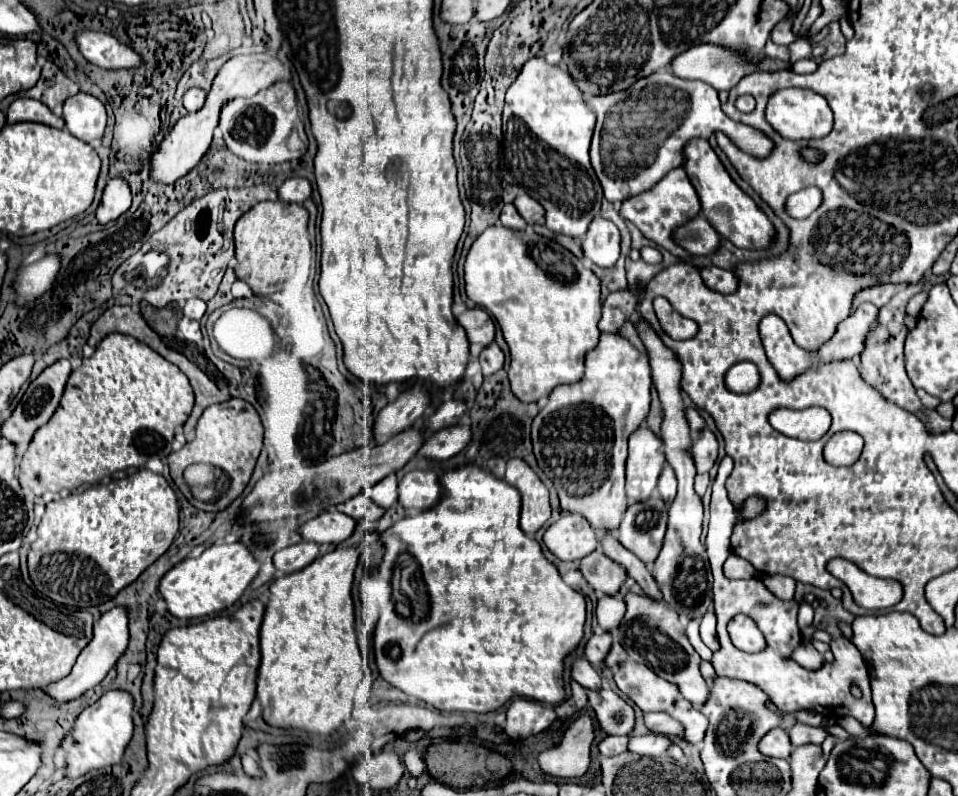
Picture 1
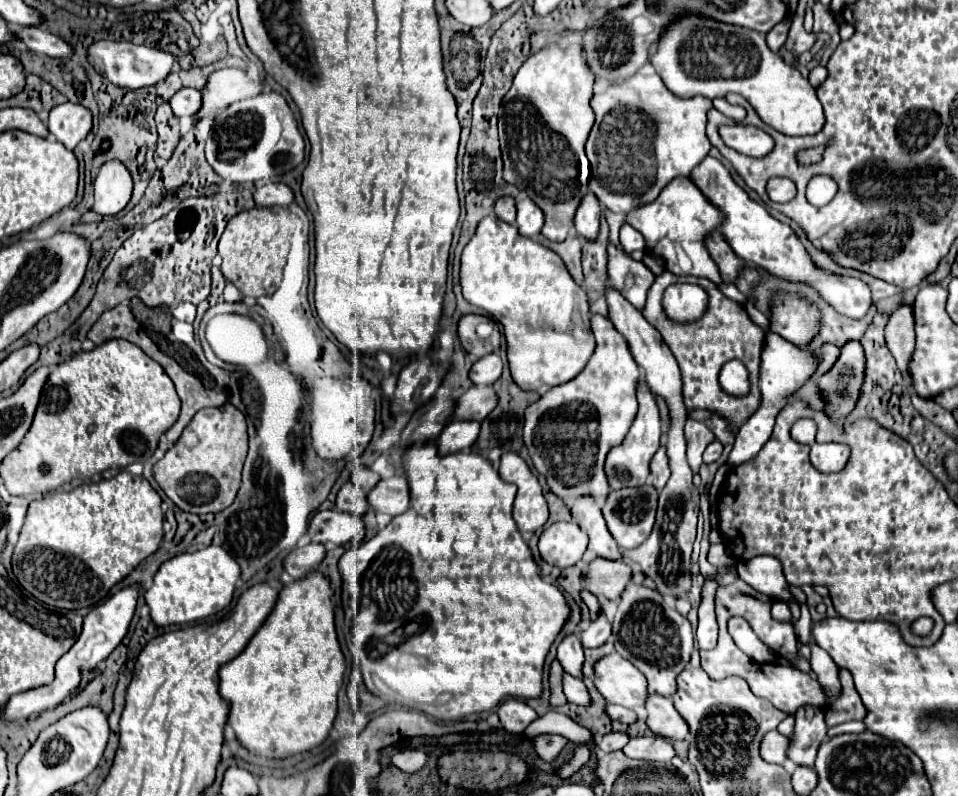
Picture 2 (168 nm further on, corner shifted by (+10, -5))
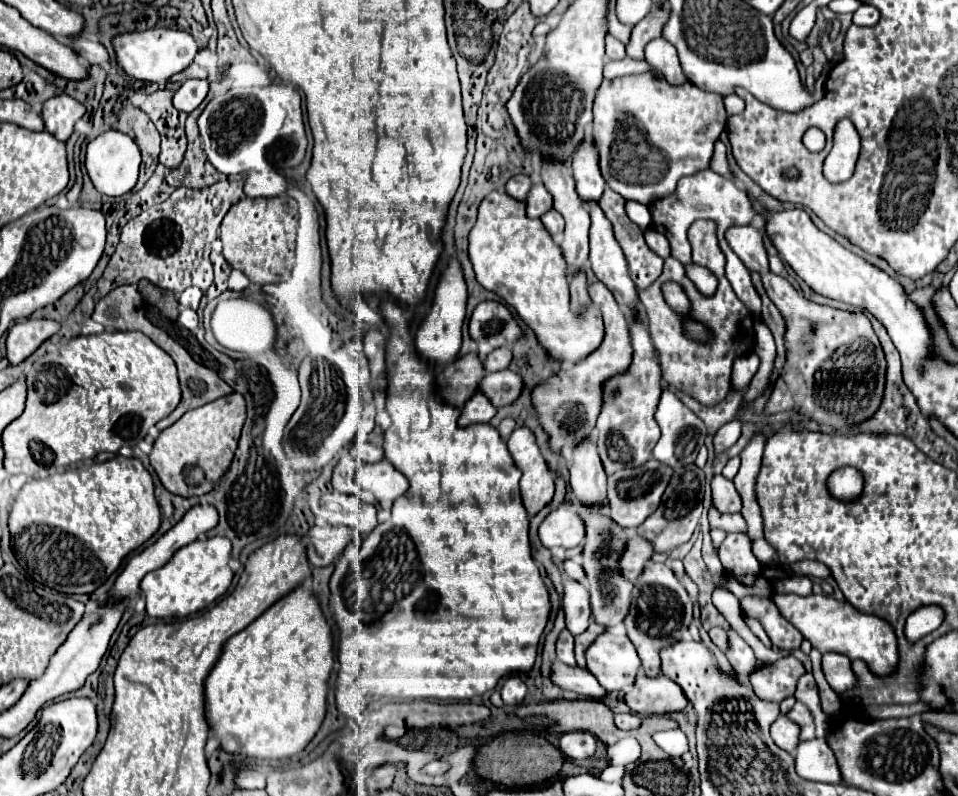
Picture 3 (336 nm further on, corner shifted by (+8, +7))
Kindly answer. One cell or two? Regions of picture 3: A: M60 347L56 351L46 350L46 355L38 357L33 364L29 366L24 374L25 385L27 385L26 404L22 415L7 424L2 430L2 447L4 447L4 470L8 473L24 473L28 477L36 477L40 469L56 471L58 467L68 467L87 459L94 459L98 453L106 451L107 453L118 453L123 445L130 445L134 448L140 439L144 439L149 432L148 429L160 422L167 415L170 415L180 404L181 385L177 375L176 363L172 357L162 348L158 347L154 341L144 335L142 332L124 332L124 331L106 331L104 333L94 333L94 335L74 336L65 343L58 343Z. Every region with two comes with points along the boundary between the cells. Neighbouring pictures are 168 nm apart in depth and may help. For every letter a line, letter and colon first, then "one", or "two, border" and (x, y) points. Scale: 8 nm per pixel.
A: one

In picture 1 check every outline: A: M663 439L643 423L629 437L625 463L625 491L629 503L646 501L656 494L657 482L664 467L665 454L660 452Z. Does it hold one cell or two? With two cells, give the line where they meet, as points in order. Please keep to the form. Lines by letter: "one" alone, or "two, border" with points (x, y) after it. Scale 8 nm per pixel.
A: one

